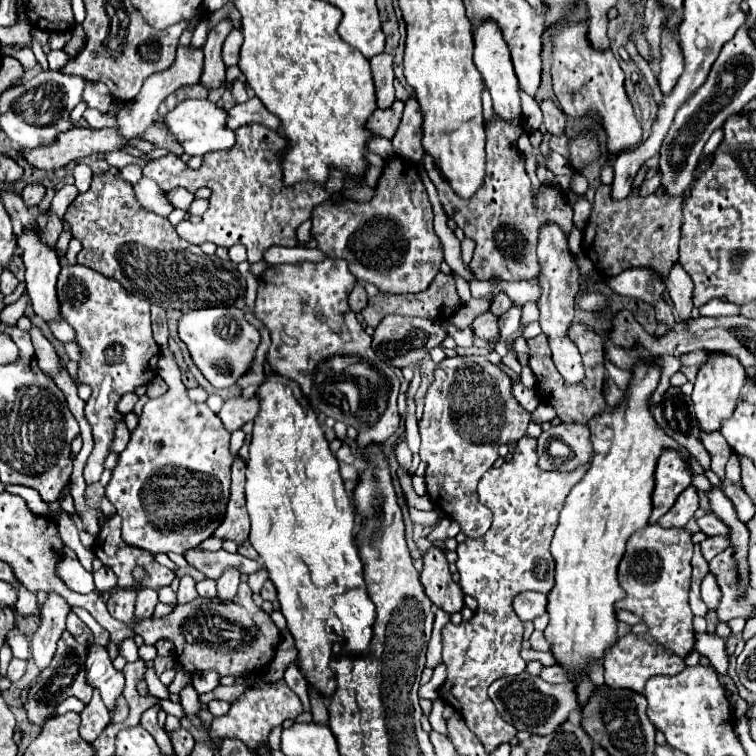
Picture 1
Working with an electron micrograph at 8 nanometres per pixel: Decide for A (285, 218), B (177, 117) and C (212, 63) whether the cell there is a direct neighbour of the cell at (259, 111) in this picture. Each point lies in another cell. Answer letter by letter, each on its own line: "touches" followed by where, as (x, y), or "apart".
A: touches (258, 123)
B: touches (227, 124)
C: apart

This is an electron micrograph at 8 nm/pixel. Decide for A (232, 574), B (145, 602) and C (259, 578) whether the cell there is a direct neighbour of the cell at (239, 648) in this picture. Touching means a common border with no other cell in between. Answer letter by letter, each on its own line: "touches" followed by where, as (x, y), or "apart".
A: touches (233, 596)
B: touches (134, 610)
C: touches (249, 587)

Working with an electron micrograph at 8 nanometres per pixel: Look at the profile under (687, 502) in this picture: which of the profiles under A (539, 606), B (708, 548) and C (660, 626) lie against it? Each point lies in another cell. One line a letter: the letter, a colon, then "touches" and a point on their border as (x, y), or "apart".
A: apart
B: apart
C: touches (669, 527)

